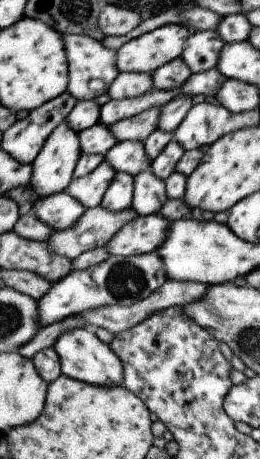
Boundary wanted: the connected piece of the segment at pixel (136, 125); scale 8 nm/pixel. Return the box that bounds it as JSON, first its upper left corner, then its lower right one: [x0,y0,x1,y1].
[109,107,160,141]

